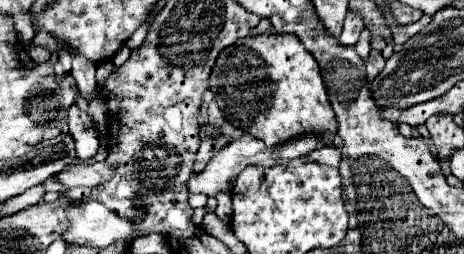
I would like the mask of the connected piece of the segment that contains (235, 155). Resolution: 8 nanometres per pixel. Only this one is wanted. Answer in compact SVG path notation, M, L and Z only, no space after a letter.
M243 136L233 140L231 144L225 144L213 158L211 162L205 166L205 170L201 174L191 176L191 180L187 182L189 192L201 192L205 196L215 196L217 192L227 192L233 188L235 176L239 176L239 172L249 166L249 164L257 164L257 166L277 166L277 164L287 164L293 158L305 156L307 152L313 152L315 148L325 146L323 136L295 136L295 140L287 140L287 144L277 144L275 148L267 148L261 140L255 140L255 136Z

